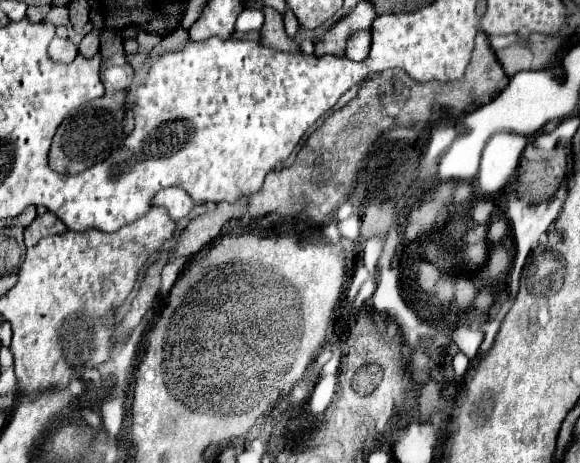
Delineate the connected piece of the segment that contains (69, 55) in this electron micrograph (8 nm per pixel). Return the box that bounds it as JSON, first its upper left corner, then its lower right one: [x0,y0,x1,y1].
[49,36,79,64]

